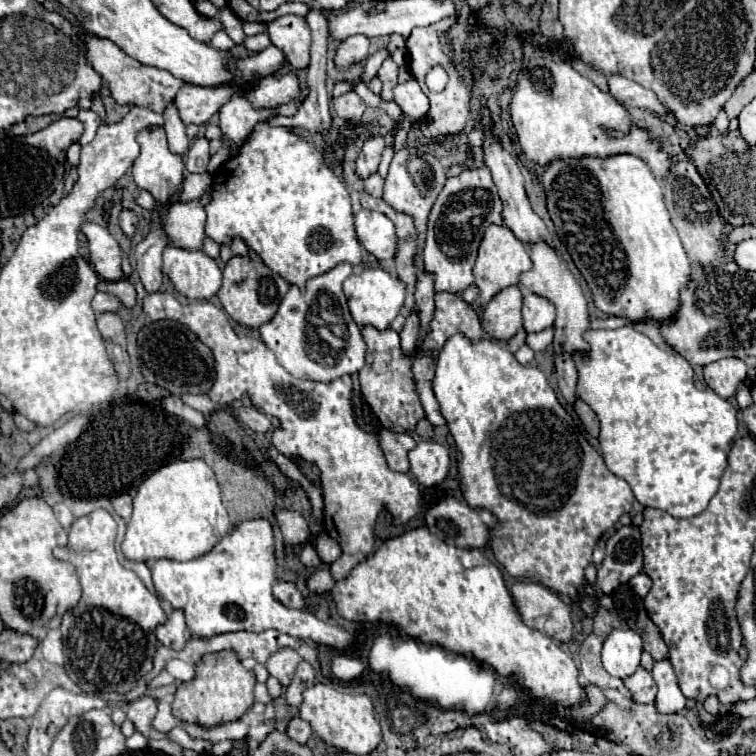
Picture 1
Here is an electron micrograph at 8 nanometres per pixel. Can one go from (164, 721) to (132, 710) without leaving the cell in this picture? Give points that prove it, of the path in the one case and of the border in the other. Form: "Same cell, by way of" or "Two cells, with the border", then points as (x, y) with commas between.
Two cells, with the border (157, 700), (157, 713), (156, 717), (154, 717), (153, 724), (158, 731), (168, 734)

